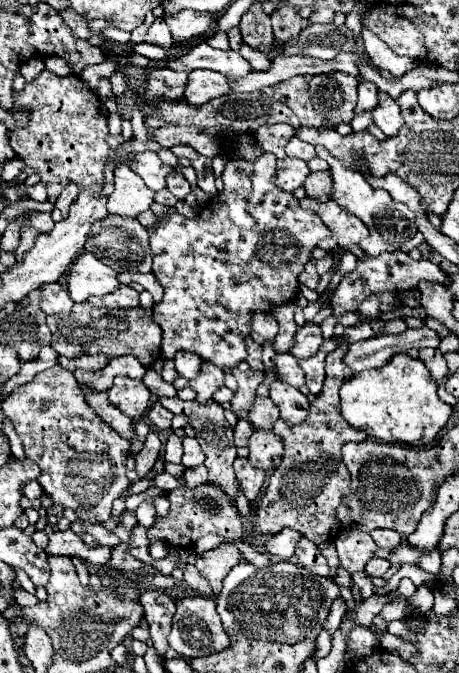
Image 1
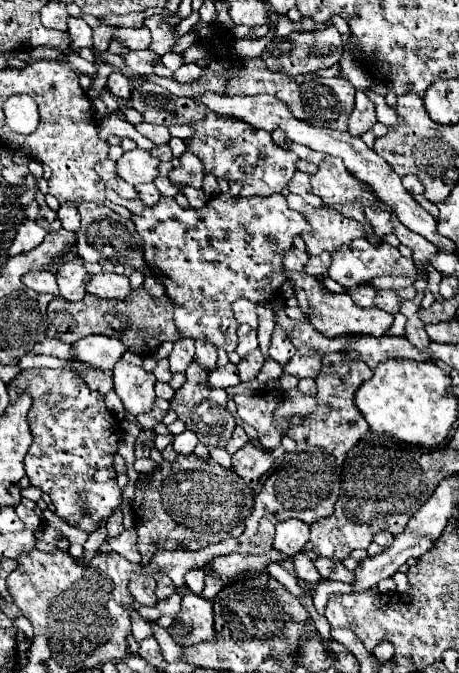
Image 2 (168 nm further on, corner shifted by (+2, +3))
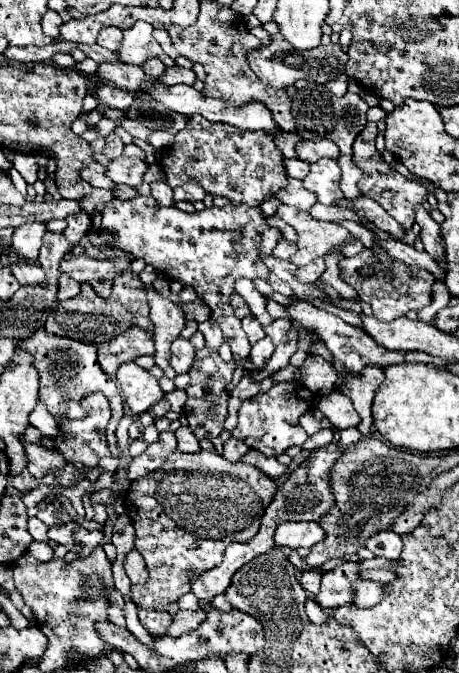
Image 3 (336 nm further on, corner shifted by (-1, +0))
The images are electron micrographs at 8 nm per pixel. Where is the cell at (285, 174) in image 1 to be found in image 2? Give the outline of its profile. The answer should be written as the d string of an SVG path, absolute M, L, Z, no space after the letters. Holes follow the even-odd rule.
M206 112L206 116L194 122L192 128L194 128L194 136L184 140L186 150L202 160L204 174L212 174L218 180L244 182L245 185L240 192L242 197L272 196L282 188L286 188L286 184L296 172L298 156L294 152L276 146L268 132L254 130L250 128L250 124L242 124L242 120Z

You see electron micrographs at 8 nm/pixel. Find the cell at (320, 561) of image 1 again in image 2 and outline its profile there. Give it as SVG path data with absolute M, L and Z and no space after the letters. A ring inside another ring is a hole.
M296 554L296 556L294 556L294 570L296 570L298 580L302 580L302 582L306 582L306 584L310 584L310 586L320 582L318 570L314 568L312 560L306 558L304 554Z

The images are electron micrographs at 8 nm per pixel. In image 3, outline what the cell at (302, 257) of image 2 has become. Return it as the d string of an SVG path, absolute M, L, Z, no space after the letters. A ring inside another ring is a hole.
M281 239L281 241L277 243L277 247L273 249L273 255L279 257L279 259L289 259L289 257L295 255L295 253L297 253L297 245L291 243L291 241L287 241L287 239Z

